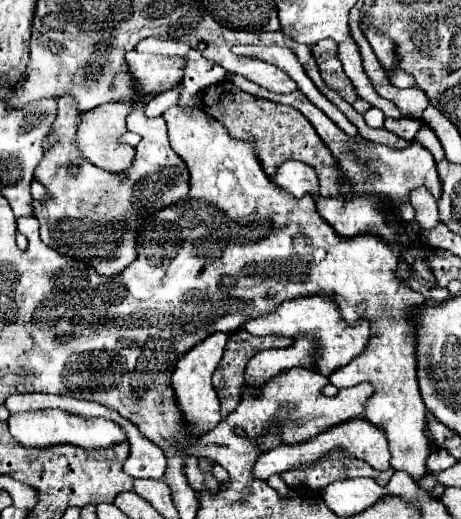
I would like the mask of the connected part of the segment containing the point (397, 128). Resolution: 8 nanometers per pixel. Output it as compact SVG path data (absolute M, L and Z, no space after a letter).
M401 117L401 119L385 119L385 129L407 139L413 141L415 133L419 131L419 127L423 125L423 121L419 119L409 119L409 117Z

